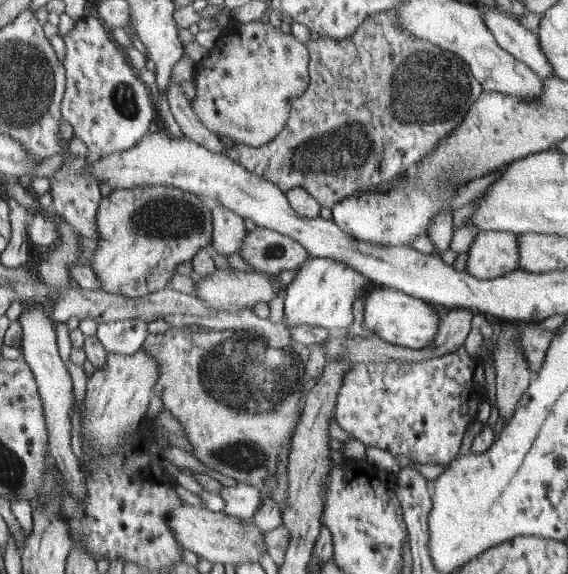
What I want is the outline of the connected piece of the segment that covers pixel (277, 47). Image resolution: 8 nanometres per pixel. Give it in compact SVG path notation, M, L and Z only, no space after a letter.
M236 22L236 26L232 26L226 34L219 35L213 53L196 64L193 79L196 94L191 100L191 108L196 118L216 137L226 136L250 147L267 145L286 128L288 117L291 116L292 100L307 92L311 84L308 70L310 62L307 43L298 41L293 34L282 32L280 27L272 26L270 22Z

